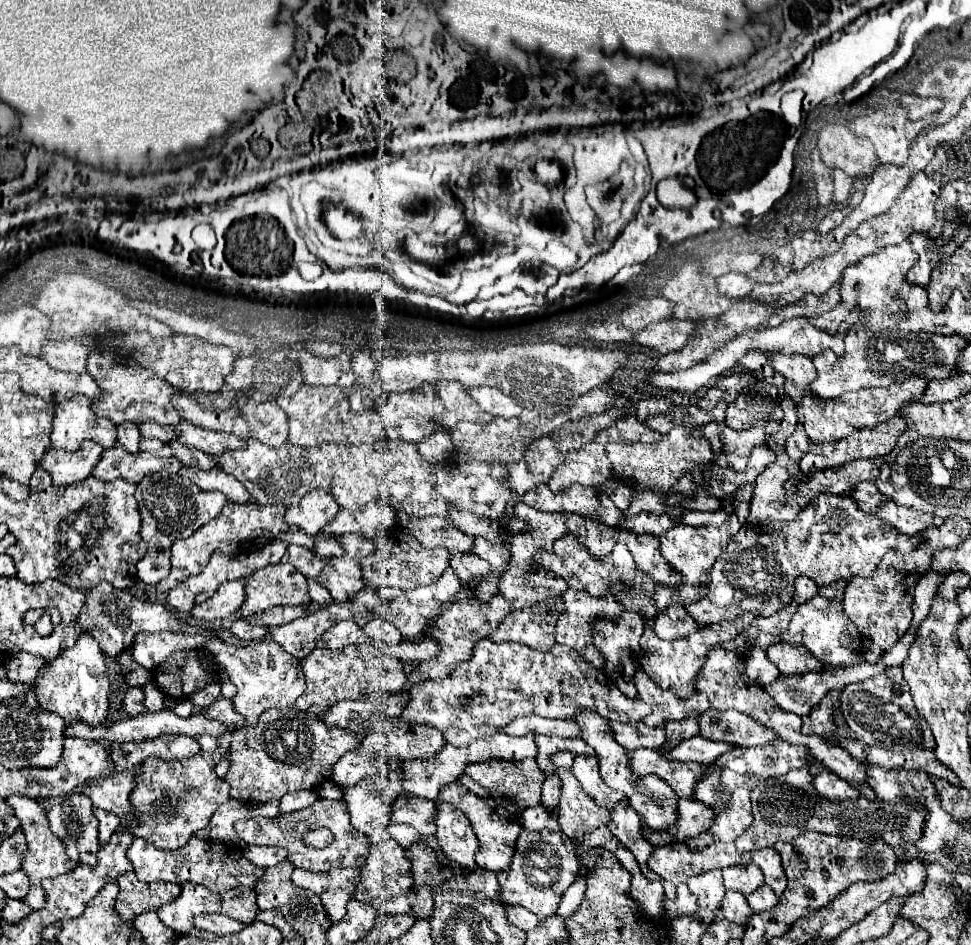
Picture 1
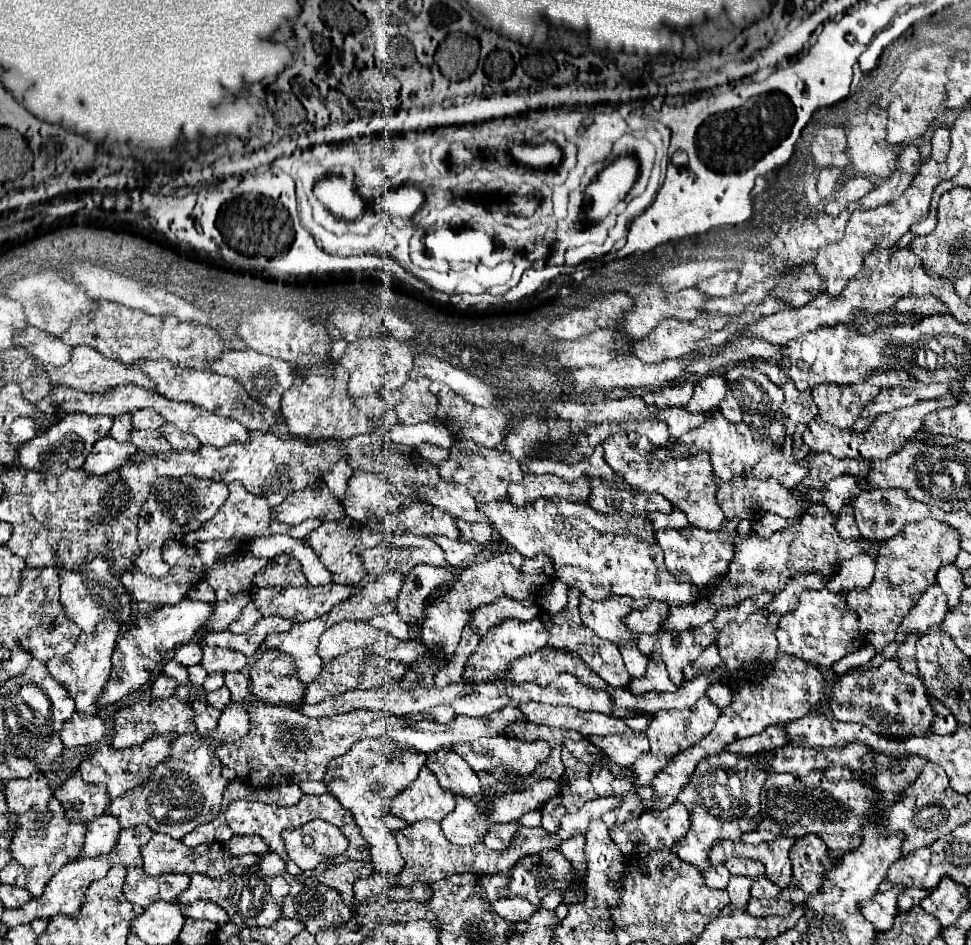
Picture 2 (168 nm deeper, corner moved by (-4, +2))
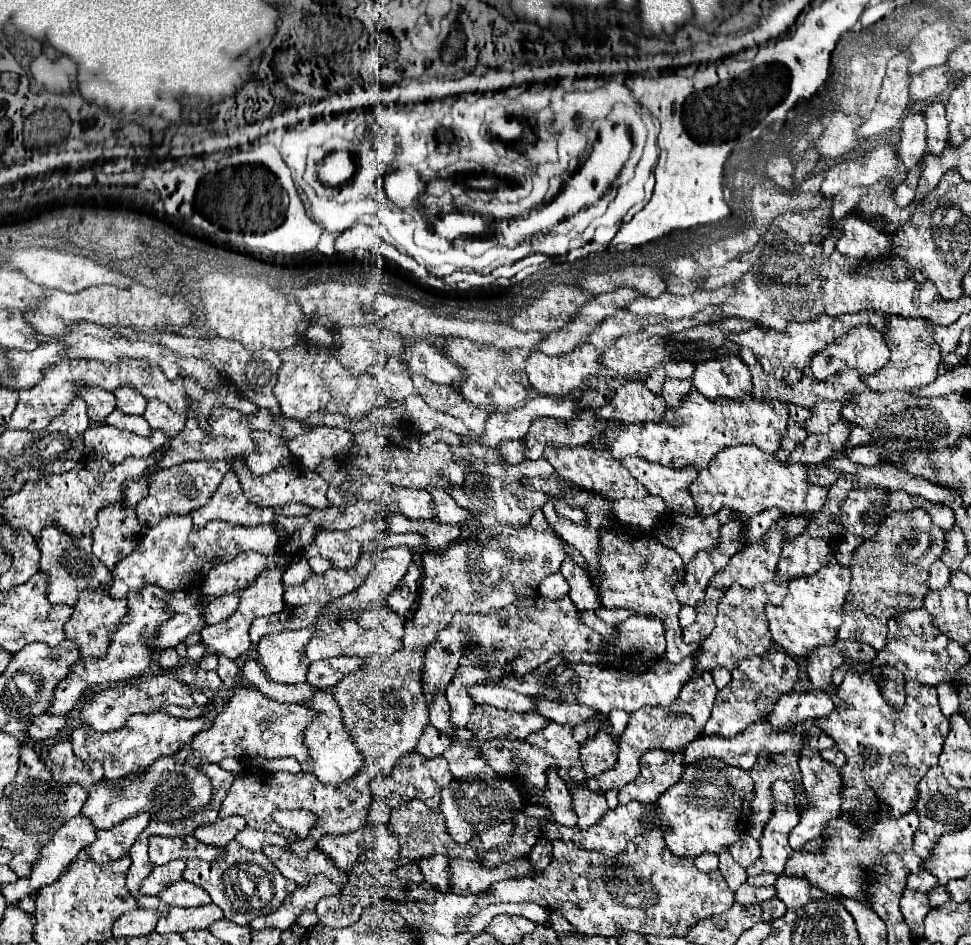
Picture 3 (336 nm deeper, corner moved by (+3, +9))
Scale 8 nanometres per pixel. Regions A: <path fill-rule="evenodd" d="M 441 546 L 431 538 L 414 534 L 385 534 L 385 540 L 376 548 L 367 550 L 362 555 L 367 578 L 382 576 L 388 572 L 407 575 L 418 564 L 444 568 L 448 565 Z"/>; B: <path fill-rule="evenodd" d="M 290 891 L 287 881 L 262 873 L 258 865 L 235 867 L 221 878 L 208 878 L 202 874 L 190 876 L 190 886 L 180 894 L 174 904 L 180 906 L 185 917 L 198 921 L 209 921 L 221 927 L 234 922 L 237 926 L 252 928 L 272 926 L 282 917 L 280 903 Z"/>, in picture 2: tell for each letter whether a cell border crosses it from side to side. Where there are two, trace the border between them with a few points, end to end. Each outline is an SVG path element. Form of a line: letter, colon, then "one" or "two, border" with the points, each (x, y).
A: one
B: two, border (179, 905), (189, 904), (198, 900), (212, 901), (226, 913), (230, 920)

